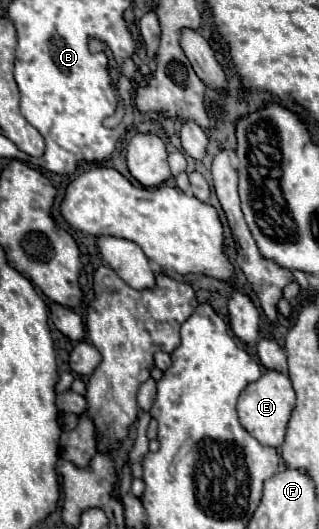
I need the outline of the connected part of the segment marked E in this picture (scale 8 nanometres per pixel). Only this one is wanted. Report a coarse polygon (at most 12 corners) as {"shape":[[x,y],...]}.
{"shape":[[267,369],[237,403],[241,425],[279,447],[295,407],[291,379]]}

